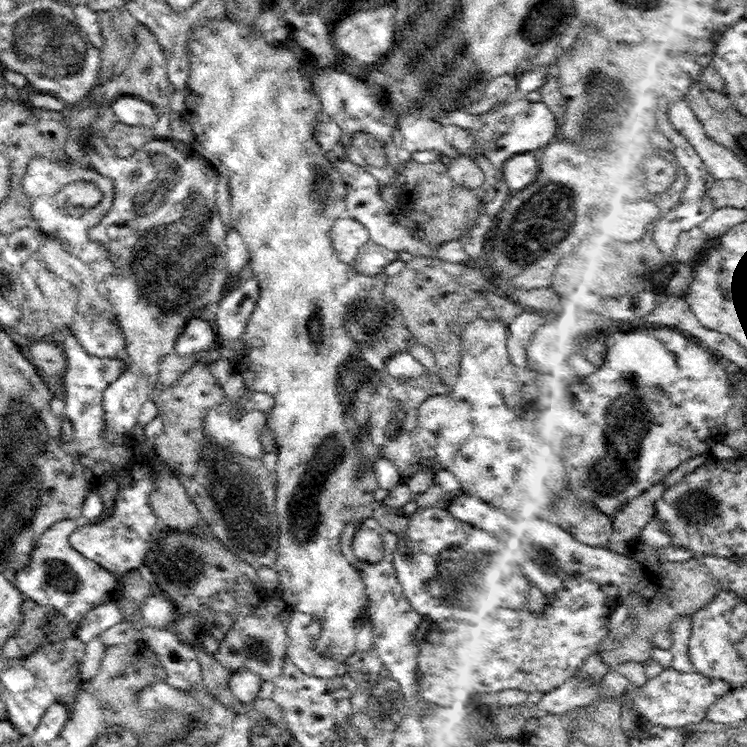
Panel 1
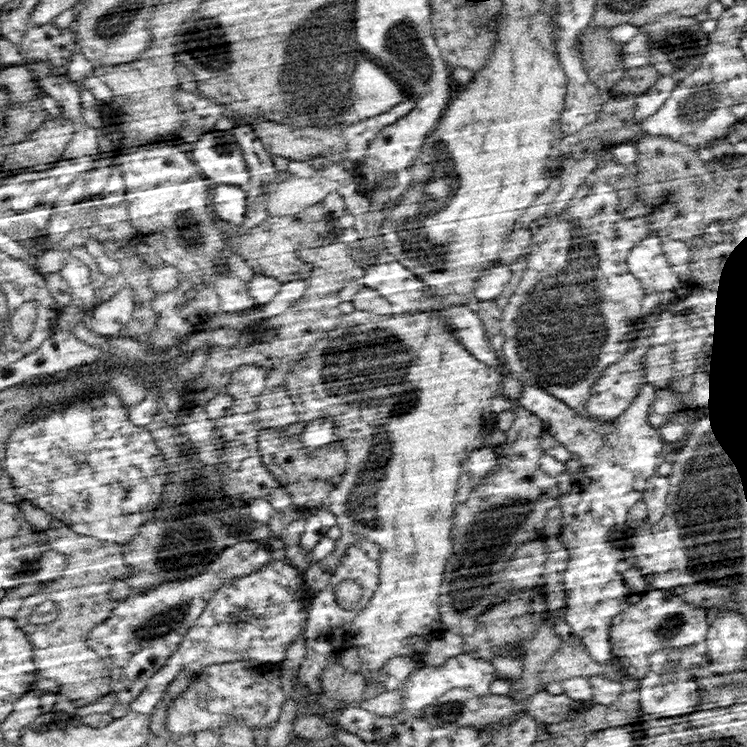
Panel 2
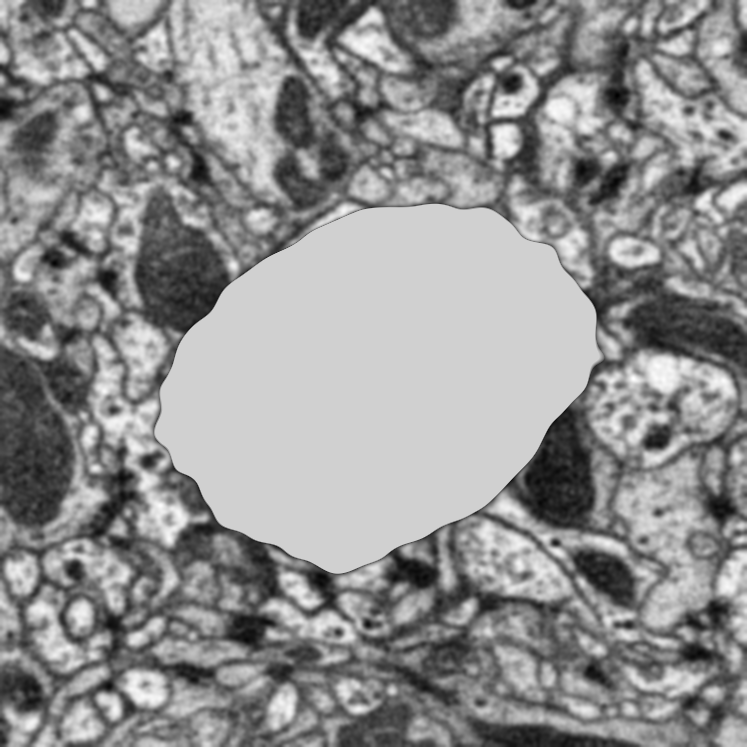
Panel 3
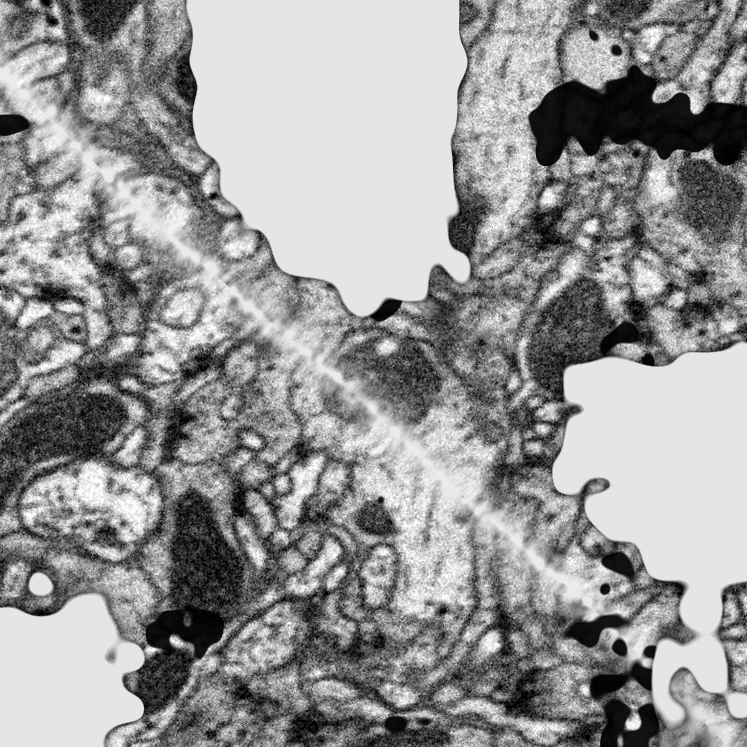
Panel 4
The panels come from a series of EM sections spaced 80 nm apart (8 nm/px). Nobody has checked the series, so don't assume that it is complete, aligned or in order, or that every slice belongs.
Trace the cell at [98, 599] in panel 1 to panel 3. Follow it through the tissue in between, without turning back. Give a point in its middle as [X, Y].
[80, 560]

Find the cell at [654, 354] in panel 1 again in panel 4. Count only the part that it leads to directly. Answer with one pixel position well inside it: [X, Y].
[108, 511]

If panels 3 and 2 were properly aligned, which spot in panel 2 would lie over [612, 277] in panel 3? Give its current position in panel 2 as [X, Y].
[131, 342]

